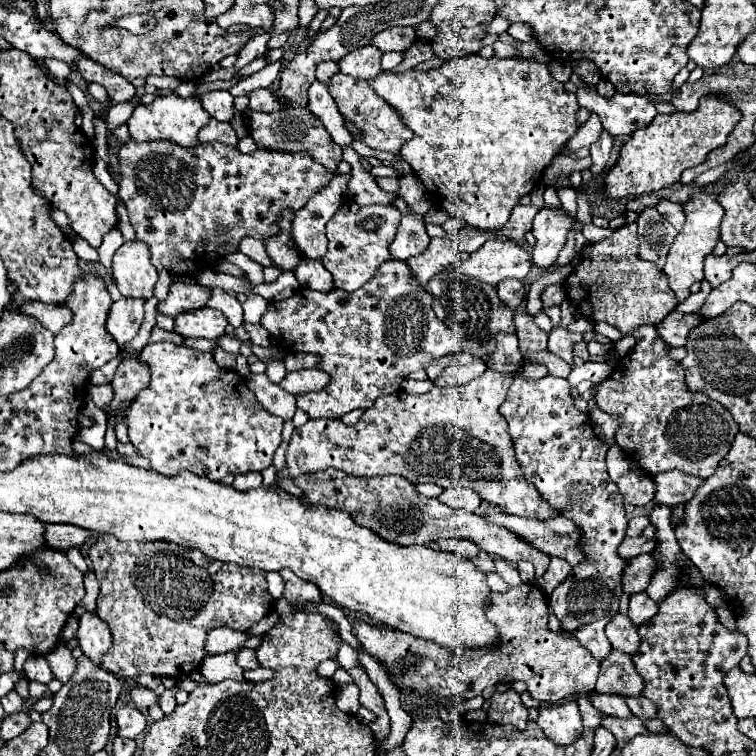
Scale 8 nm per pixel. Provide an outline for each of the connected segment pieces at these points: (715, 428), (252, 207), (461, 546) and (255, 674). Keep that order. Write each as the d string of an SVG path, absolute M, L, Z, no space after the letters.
M644 324L632 334L636 338L632 354L616 362L614 372L600 384L596 396L604 412L624 418L616 432L616 444L648 476L680 470L690 476L708 478L738 432L734 418L706 394L696 394L686 388L680 362L666 356L668 348L660 342L654 326Z
M130 138L118 148L118 166L120 196L126 202L136 238L150 246L152 264L158 270L168 270L176 276L210 268L226 254L236 252L244 236L260 240L276 234L274 222L280 218L280 210L300 210L316 190L332 180L332 174L324 174L324 168L318 162L312 162L308 154L274 154L260 148L244 154L236 146L226 146L222 142L200 142L192 148L184 148L168 140L136 142Z
M440 538L438 546L440 546L440 550L448 550L448 552L454 552L454 554L460 554L466 558L474 558L480 550L474 542L468 542L464 538Z
M256 668L256 670L244 670L244 678L252 680L252 682L264 682L264 680L272 680L274 678L274 670L272 668Z

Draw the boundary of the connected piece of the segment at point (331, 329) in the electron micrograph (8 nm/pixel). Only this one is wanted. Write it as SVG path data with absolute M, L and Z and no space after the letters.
M388 260L384 262L380 268L378 268L378 274L374 274L360 290L356 292L344 292L344 290L330 290L330 292L316 292L316 290L310 290L310 288L298 288L296 294L288 300L282 300L282 302L272 302L268 306L268 312L262 316L260 324L270 332L272 336L272 344L286 350L286 352L304 352L304 354L314 354L320 358L318 362L318 368L324 370L326 374L330 374L330 382L324 386L324 390L318 390L318 392L311 392L308 394L297 395L296 405L297 408L305 411L311 419L318 420L318 418L340 418L342 414L350 412L350 410L356 410L356 408L370 408L374 404L374 400L378 396L386 396L386 394L394 394L398 388L400 388L400 382L404 378L408 378L410 372L418 372L418 370L424 370L432 360L438 360L438 358L444 358L446 354L456 354L458 352L458 346L460 346L460 338L450 330L450 326L446 326L442 320L436 318L434 310L432 310L432 296L416 286L416 282L412 282L412 276L408 276L408 268L404 266L404 262L400 260Z

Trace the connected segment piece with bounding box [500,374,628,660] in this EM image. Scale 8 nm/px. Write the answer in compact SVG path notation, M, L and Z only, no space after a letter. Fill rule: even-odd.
M550 374L538 380L514 378L506 402L500 406L500 414L508 422L508 432L524 478L536 486L554 510L572 520L580 530L580 552L584 554L584 562L574 566L566 582L550 594L550 606L562 622L562 628L576 636L594 658L604 660L612 650L604 636L604 628L612 614L618 612L622 594L620 574L624 570L624 560L616 554L616 546L624 540L628 526L622 494L606 470L608 446L596 438L590 418L576 410L570 384L564 378Z

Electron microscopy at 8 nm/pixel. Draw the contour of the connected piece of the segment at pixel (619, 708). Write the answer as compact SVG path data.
M590 692L588 698L594 702L594 706L604 712L604 714L610 714L610 716L624 716L624 718L630 718L632 712L628 710L626 702L622 696L618 694L598 694L598 692Z

